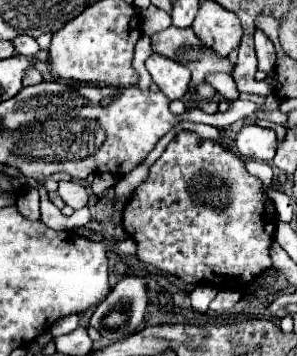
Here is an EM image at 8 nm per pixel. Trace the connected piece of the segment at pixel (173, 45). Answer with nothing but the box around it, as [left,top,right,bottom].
[152,25,234,93]

